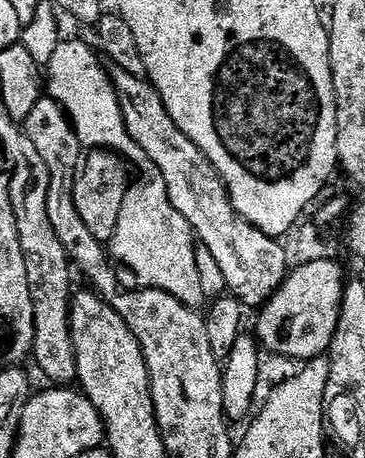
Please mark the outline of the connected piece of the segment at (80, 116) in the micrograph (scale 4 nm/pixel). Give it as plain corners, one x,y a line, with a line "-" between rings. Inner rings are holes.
65,39
58,45
53,58
46,65
47,95
64,107
85,149
119,152
125,161
143,165
146,160
144,151
132,141
126,130
109,69
100,65
101,57
93,45
92,48
80,40

